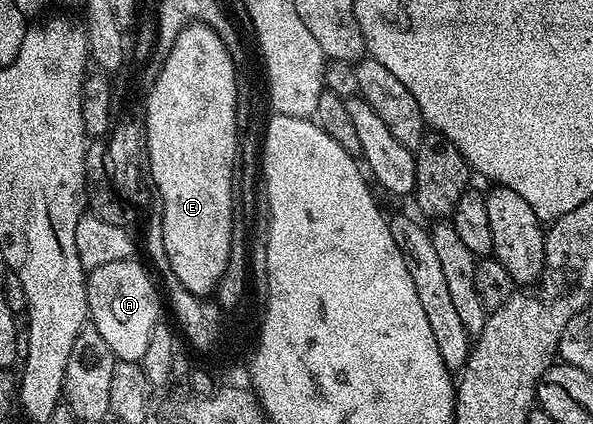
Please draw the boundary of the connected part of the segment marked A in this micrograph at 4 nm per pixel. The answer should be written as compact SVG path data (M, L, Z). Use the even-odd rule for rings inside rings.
M130 257L111 261L111 265L99 265L88 272L85 280L91 325L107 341L114 360L122 363L140 363L143 353L147 353L147 337L162 318L161 307L163 311L162 296L157 296L158 285L145 272L146 264L135 260Z

